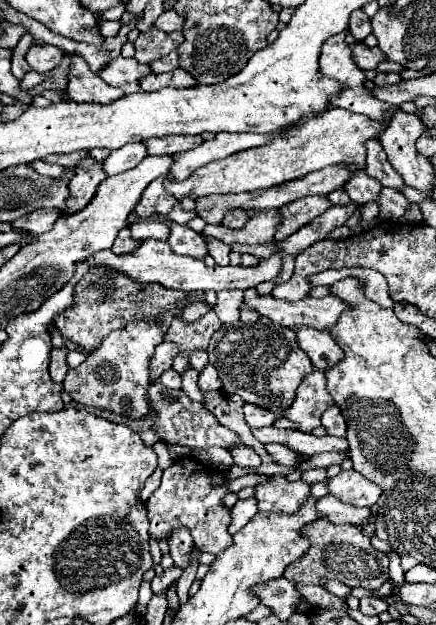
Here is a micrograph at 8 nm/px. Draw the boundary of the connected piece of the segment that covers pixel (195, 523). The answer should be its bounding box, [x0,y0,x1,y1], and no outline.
[148,459,232,555]

